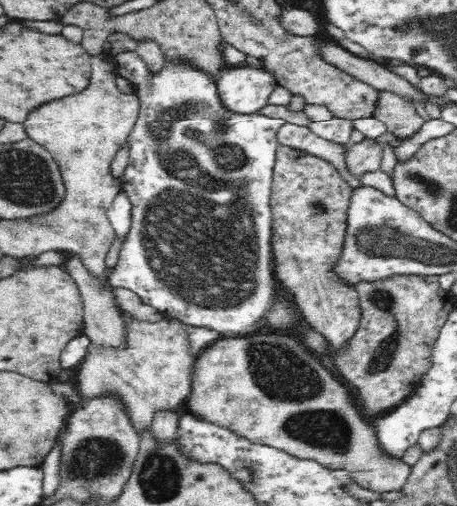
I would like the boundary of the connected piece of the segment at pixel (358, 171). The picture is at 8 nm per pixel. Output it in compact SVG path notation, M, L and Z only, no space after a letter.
M366 138L361 142L348 144L345 151L348 178L357 183L362 173L379 170L383 148L384 145Z

